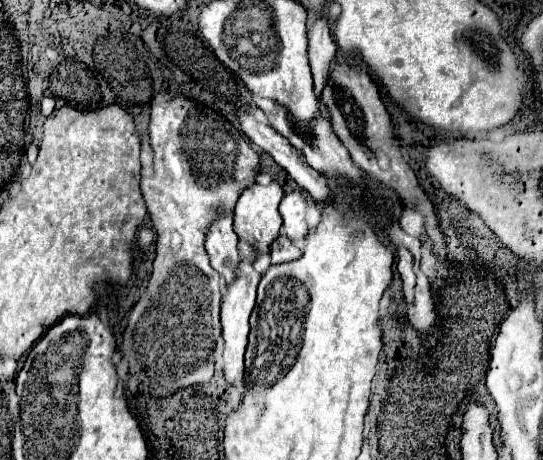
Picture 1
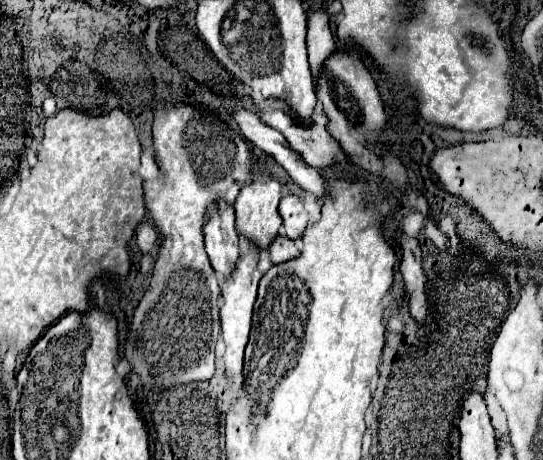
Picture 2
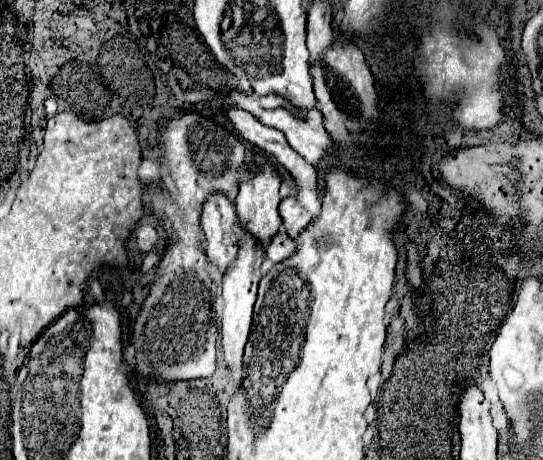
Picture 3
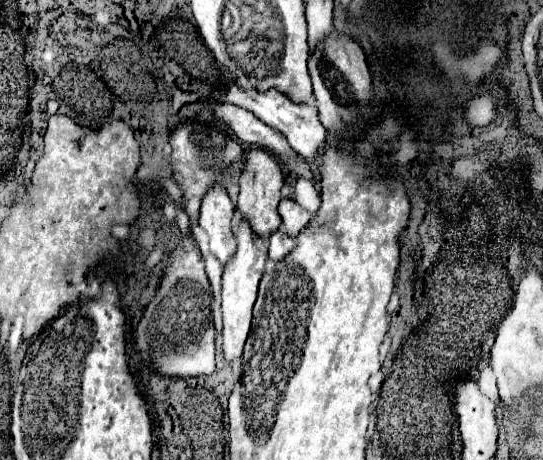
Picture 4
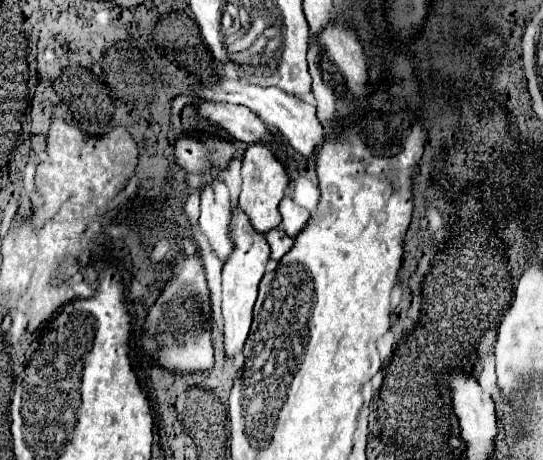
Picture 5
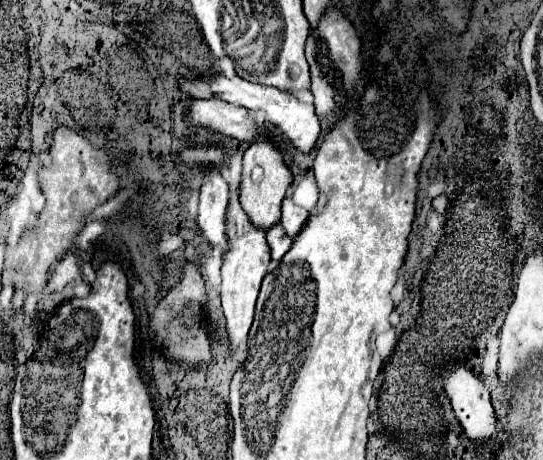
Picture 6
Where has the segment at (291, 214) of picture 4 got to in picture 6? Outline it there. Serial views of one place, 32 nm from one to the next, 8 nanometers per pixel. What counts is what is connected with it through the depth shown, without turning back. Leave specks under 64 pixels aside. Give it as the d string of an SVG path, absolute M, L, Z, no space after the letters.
M290 198L282 200L282 220L280 220L280 224L290 238L294 238L304 228L308 218L310 218L310 212L306 208L296 206Z

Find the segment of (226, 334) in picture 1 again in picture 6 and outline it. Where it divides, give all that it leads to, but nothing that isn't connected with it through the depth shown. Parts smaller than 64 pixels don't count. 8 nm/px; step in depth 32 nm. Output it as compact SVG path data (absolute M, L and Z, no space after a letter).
M226 176L228 184L232 182L232 192L230 192L230 206L228 206L228 242L230 242L230 250L224 256L224 264L222 264L222 310L224 310L224 318L226 318L226 332L228 332L228 342L230 342L230 352L236 352L236 348L240 348L246 338L248 338L248 330L252 324L252 316L254 316L254 304L258 298L258 290L260 290L260 282L266 274L266 266L270 262L270 248L266 242L266 232L258 230L252 226L252 222L248 220L248 216L244 214L244 210L240 208L238 202L238 180L234 182L232 176Z

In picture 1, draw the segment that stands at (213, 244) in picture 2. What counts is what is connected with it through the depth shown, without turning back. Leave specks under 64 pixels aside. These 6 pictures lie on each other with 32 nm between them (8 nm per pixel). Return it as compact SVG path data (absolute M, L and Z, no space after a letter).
M232 214L222 216L212 224L206 238L206 252L210 256L212 268L226 280L226 284L234 282L238 274L240 254L238 254L238 236L232 230Z

